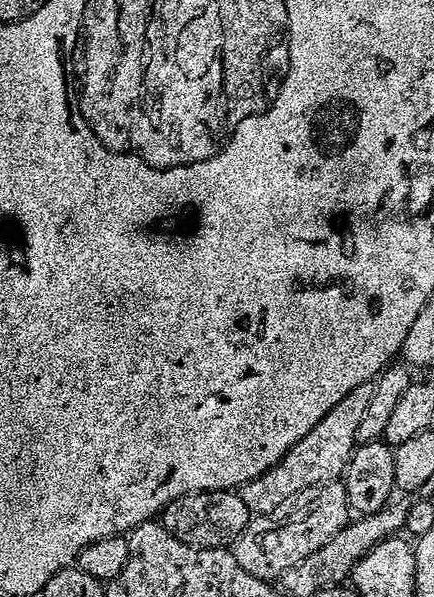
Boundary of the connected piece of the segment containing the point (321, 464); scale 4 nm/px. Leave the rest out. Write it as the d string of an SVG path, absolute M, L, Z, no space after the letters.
M365 382L350 390L275 466L267 469L261 477L255 477L241 486L239 493L247 510L254 515L273 512L282 501L307 487L336 481L345 471L347 461L356 445L357 427L361 424L366 405L369 404L372 388L371 382Z

